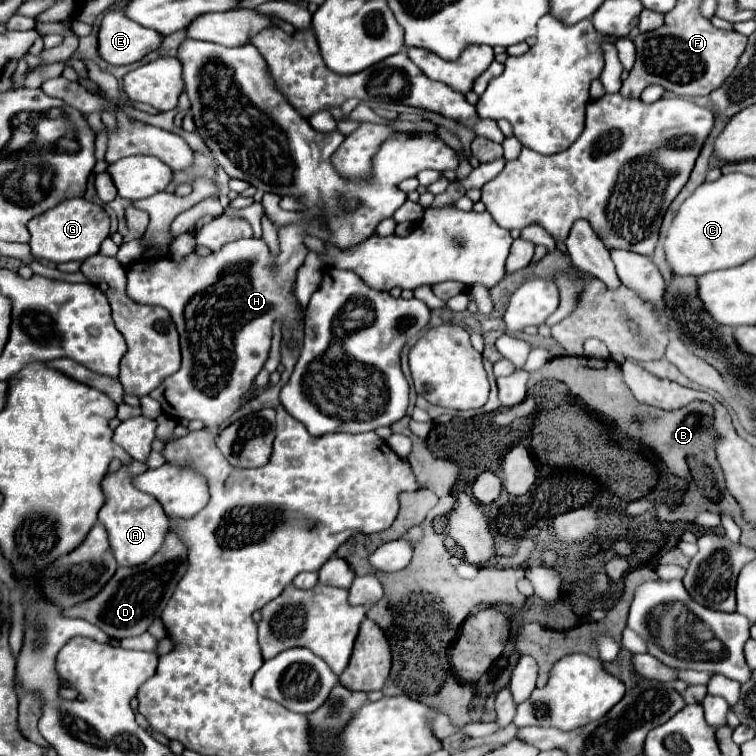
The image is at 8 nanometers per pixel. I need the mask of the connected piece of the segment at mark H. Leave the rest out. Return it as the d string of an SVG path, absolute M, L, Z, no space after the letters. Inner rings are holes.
M285 225L277 232L279 254L274 259L266 243L252 237L232 241L220 251L206 257L190 253L182 263L174 263L168 257L140 257L128 267L128 295L134 301L168 309L176 331L180 333L182 367L154 391L154 399L160 403L168 403L178 417L200 419L205 427L222 425L222 421L226 421L240 407L242 395L250 389L254 377L264 367L271 349L274 321L280 319L282 327L294 327L298 323L298 303L290 299L288 293L306 257L306 247L302 243L306 231L300 225Z

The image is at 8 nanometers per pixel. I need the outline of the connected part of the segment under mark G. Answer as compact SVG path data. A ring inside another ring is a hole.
M68 199L60 205L44 211L28 223L30 231L30 249L36 259L44 259L50 263L68 263L68 261L84 261L86 257L98 253L100 243L110 233L110 219L100 205L94 205L86 199Z

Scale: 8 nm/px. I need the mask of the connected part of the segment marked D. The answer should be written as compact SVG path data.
M170 531L164 539L164 545L152 555L152 559L136 567L118 567L108 585L104 585L104 589L100 589L96 597L90 597L88 601L74 605L72 609L66 609L64 615L86 619L116 641L138 637L150 627L154 619L160 617L160 613L168 605L178 581L186 571L186 551L188 549L184 547L184 543Z

